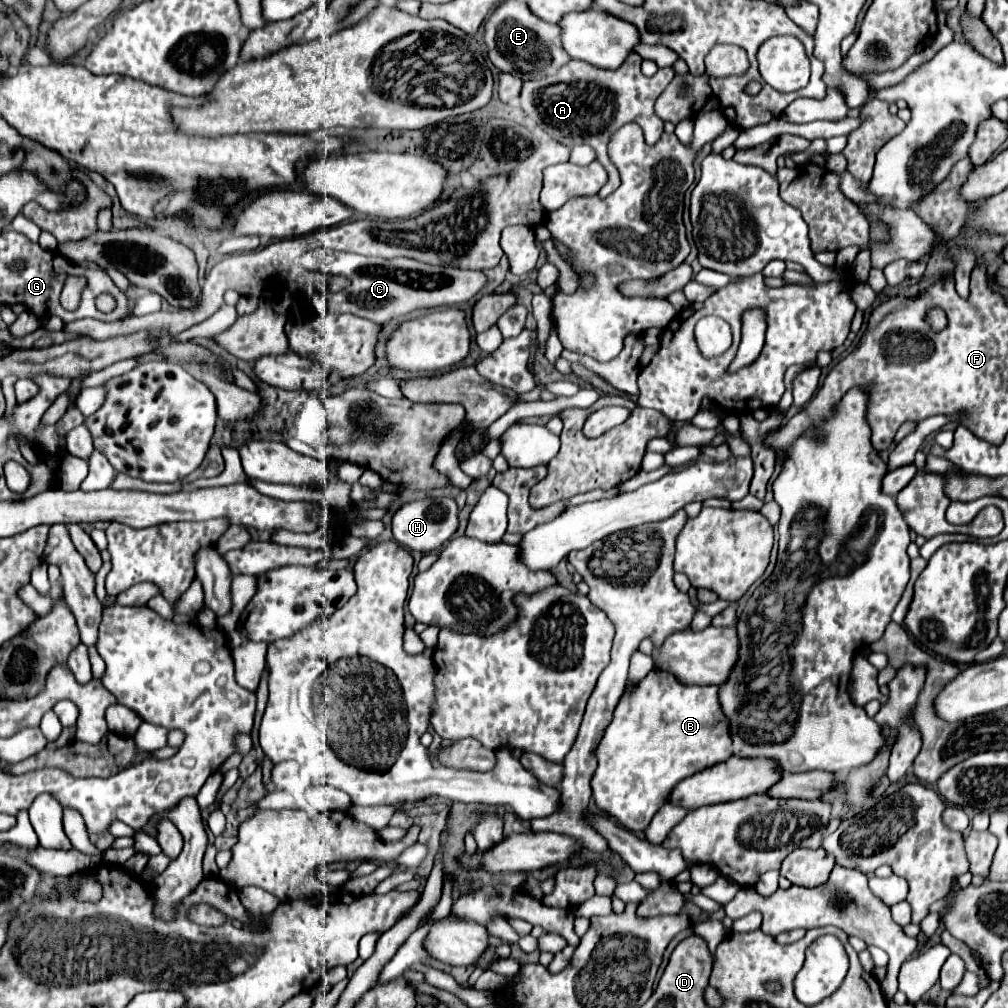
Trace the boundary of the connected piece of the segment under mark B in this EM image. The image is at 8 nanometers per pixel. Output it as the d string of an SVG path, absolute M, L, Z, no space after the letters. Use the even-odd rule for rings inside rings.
M653 669L629 695L623 695L615 707L613 721L605 729L605 735L597 747L599 765L591 779L597 807L605 813L611 813L611 817L631 831L645 831L653 815L665 803L669 803L669 795L679 781L711 765L727 761L733 755L733 739L729 723L725 723L725 715L721 713L717 691L719 687L683 685L673 673Z

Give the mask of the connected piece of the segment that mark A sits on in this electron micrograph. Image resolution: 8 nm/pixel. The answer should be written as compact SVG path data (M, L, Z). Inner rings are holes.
M631 53L619 69L601 69L591 63L571 61L557 77L527 81L521 91L521 107L559 143L569 147L585 143L597 151L597 159L609 173L609 181L599 191L599 197L605 199L619 187L619 171L607 155L611 135L625 123L637 123L645 133L645 143L657 143L663 135L664 122L653 113L653 105L673 77L673 67L663 67L655 73L655 77L645 77L641 73L641 55L637 53Z

